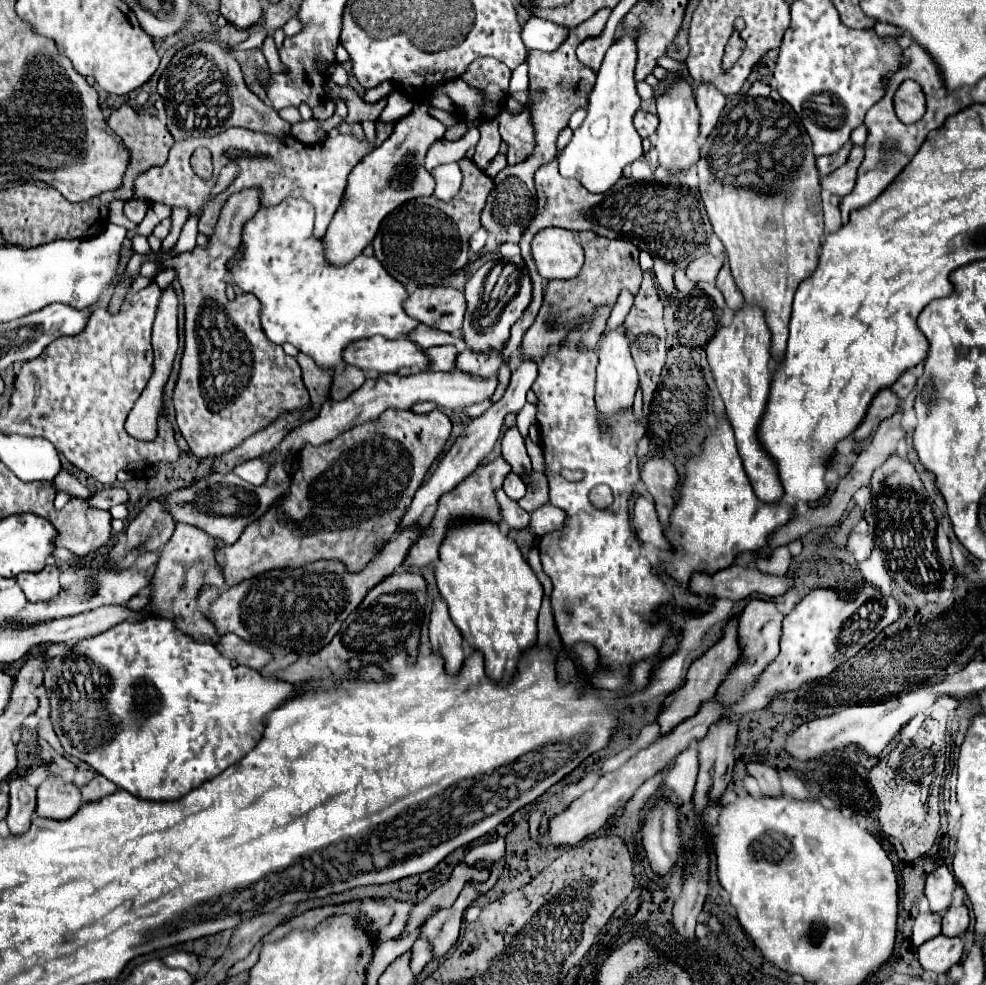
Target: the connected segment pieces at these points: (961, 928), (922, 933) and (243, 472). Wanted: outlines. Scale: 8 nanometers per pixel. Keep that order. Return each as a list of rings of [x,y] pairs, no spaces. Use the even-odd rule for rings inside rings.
[[[950,906],[944,914],[942,914],[942,934],[944,936],[960,936],[966,932],[970,924],[970,914],[968,914],[968,906]]]
[[[926,912],[926,914],[918,914],[916,922],[914,922],[914,930],[912,930],[912,944],[920,946],[926,940],[934,938],[940,934],[940,914],[936,912]]]
[[[252,458],[240,466],[234,468],[234,474],[238,474],[242,480],[248,481],[254,486],[260,486],[266,480],[268,474],[268,464],[262,462],[260,458]]]

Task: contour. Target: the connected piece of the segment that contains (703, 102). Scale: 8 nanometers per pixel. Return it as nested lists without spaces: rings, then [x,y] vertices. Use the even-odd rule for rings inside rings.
[[[700,84],[696,88],[696,106],[700,110],[700,136],[708,138],[714,130],[720,112],[726,104],[726,96],[718,92],[712,84]]]

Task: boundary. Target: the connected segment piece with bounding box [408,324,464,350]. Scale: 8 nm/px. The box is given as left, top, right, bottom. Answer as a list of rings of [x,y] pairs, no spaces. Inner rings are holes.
[[[420,324],[420,328],[416,328],[410,336],[412,342],[416,342],[420,348],[430,348],[430,346],[440,346],[440,344],[454,344],[458,346],[458,350],[464,350],[464,336],[452,336],[448,332],[440,332],[434,328],[428,328],[424,324]]]

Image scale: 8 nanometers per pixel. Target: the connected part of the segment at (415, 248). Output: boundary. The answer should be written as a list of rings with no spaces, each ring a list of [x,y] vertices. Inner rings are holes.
[[[462,158],[458,164],[464,176],[464,188],[460,188],[454,200],[442,202],[434,196],[414,198],[384,218],[372,242],[374,256],[398,282],[416,286],[436,284],[466,266],[470,258],[468,240],[480,228],[480,212],[494,186],[494,180],[486,176],[470,158]]]

